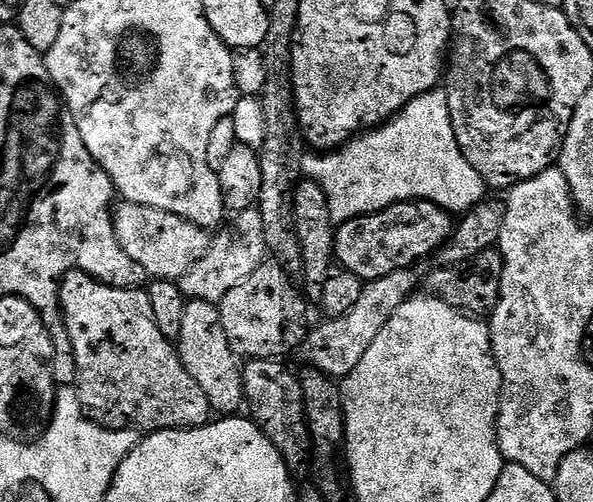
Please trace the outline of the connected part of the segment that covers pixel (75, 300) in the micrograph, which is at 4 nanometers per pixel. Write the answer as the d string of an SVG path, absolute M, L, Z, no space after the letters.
M68 271L61 278L61 315L73 346L71 360L77 366L75 390L83 413L103 427L175 431L182 427L204 427L211 419L211 408L203 389L187 373L176 346L159 333L155 313L151 313L148 290L112 287L94 279L86 271Z

